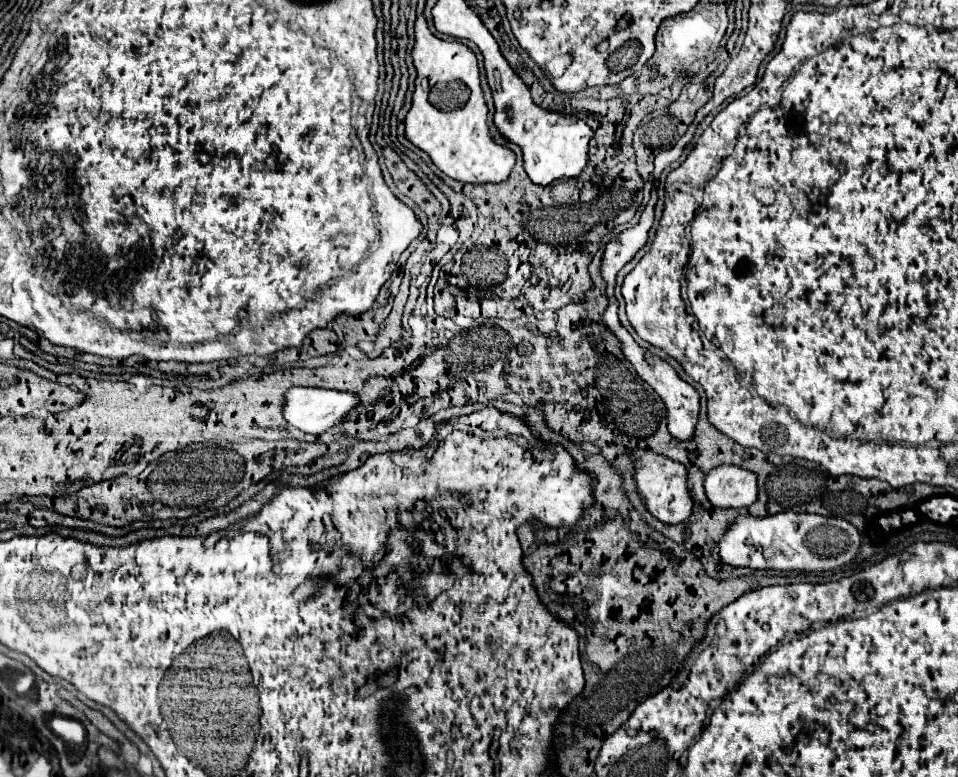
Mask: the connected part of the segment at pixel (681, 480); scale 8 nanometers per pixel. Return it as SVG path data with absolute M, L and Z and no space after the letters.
M635 450L633 452L635 458L635 480L637 480L637 488L647 504L647 510L659 518L665 524L681 524L683 520L687 520L693 512L693 498L689 494L689 480L687 480L687 468L685 464L677 464L675 460L669 460L661 454L655 452L643 452L643 450Z

